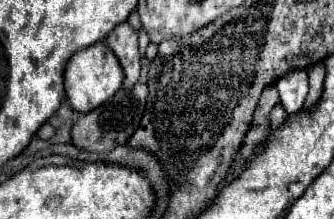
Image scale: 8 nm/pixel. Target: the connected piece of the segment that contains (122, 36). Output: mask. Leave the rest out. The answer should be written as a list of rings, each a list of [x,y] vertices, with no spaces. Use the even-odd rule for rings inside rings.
[[[122,23],[106,37],[106,43],[108,43],[108,47],[114,49],[114,55],[118,57],[118,61],[122,65],[124,87],[130,89],[140,77],[140,55],[138,55],[136,31],[128,23]]]

